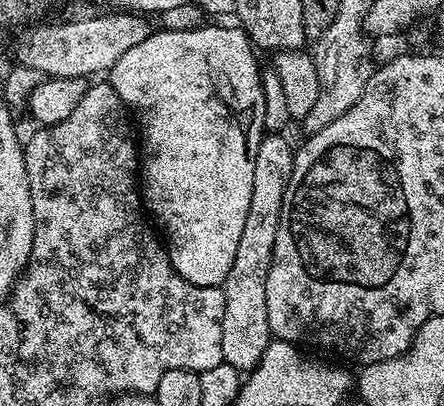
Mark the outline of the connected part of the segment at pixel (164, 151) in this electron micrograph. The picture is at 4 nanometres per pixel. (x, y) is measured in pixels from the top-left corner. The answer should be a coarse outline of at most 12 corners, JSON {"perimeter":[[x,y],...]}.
{"perimeter":[[243,29],[118,57],[174,269],[234,265],[264,129]]}

